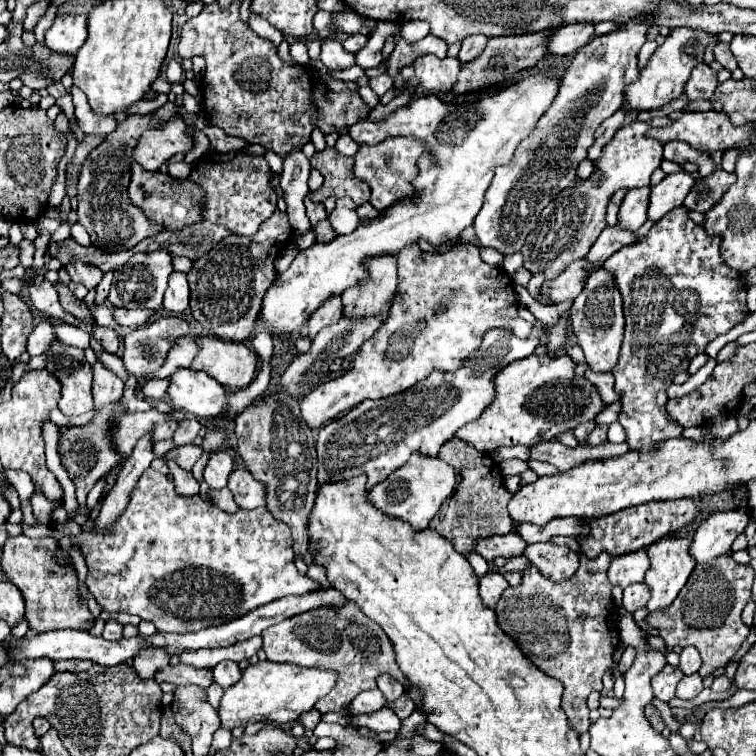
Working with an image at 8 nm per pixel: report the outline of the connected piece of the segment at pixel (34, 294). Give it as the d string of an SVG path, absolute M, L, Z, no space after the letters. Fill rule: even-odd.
M42 281L42 283L38 283L38 285L32 283L32 285L28 287L28 293L30 293L32 305L34 305L38 311L46 313L48 317L56 317L56 319L60 319L60 321L64 321L64 323L68 323L68 325L74 325L74 327L86 331L86 333L90 335L90 345L92 345L92 349L94 349L96 353L106 353L106 349L102 347L102 343L98 343L98 341L94 339L94 327L88 325L88 323L82 323L82 321L74 319L70 313L66 313L66 311L60 307L60 303L58 303L58 293L56 293L56 289L54 289L54 283L50 283L50 281Z

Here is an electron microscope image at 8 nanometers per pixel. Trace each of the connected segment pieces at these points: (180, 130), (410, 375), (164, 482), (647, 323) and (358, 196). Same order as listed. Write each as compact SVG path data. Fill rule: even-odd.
M174 115L162 129L150 129L142 133L142 139L134 147L134 161L146 171L160 169L176 153L190 151L192 137L186 135L186 123L180 115Z
M412 243L398 253L398 295L388 321L360 347L350 371L302 399L302 417L310 427L322 427L364 399L382 399L410 389L434 369L456 371L480 347L482 335L494 327L512 331L520 327L520 337L528 337L532 331L532 325L518 317L514 281L508 273L484 263L476 245L430 255Z
M146 469L138 483L134 485L134 491L130 493L130 503L126 505L126 511L118 517L118 523L114 523L114 527L110 527L108 531L96 533L94 529L82 531L80 535L76 535L72 539L72 545L80 549L80 553L84 555L86 567L88 567L88 577L86 577L86 585L88 591L94 595L94 599L98 601L98 605L106 611L106 613L130 613L130 615L138 615L144 621L150 621L156 625L158 631L164 633L186 633L186 631L200 631L212 625L222 625L228 623L230 619L238 619L242 615L246 615L248 611L266 605L274 599L286 597L286 595L304 595L310 591L318 591L322 589L320 583L316 583L314 579L310 579L308 575L302 575L296 565L294 565L294 551L292 551L292 533L290 527L286 527L286 523L274 519L270 515L270 511L266 511L264 507L258 509L238 509L236 513L226 513L222 509L218 509L216 505L212 505L210 501L204 501L200 495L192 495L192 497L182 497L176 493L174 489L174 481L170 481L166 475L154 471L154 469Z
M676 207L656 221L646 237L622 247L604 261L604 269L614 273L624 299L626 329L620 359L612 375L616 377L616 391L622 393L618 423L624 427L628 435L626 443L634 451L650 451L660 441L682 437L682 427L666 413L666 389L672 385L674 375L688 369L692 357L704 353L710 341L728 333L750 313L746 311L746 283L738 271L722 263L718 245L718 239L706 235L706 231L686 215L684 207Z
M328 147L324 153L316 153L310 159L312 167L324 175L324 185L320 191L310 193L310 199L320 203L326 197L350 197L356 205L370 201L370 187L366 181L360 181L352 173L354 159L340 155L334 147Z

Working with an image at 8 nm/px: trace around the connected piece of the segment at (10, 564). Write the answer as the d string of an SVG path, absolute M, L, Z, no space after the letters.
M26 535L10 537L2 551L2 569L8 579L20 589L26 601L26 621L32 631L44 633L52 629L84 629L90 631L94 627L92 613L80 605L76 593L76 571L72 567L60 567L56 563L54 551L58 541L54 537L30 539Z

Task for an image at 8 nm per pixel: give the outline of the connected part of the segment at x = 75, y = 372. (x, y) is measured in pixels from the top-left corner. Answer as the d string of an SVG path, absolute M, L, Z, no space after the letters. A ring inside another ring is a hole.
M54 339L46 351L46 369L60 381L62 397L58 407L64 415L72 417L94 409L90 395L92 367L84 357L84 349Z

